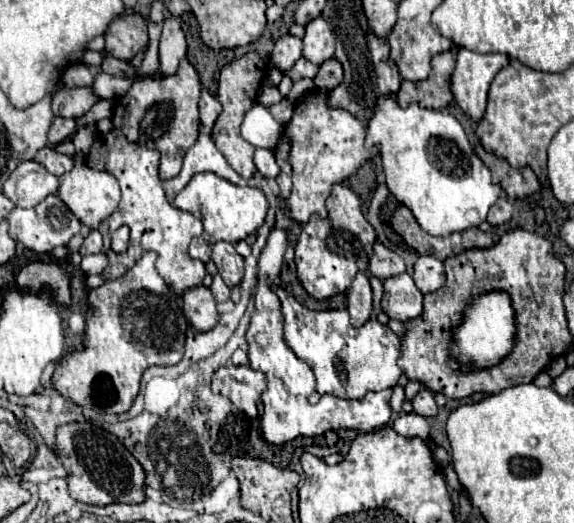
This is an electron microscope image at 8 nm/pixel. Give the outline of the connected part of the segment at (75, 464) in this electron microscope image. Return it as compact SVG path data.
M65 423L57 427L57 445L55 453L59 455L63 467L67 469L67 481L69 481L69 493L73 499L81 503L91 505L109 505L109 503L141 503L145 499L145 473L139 461L119 443L115 435L101 427L93 427L91 423Z

